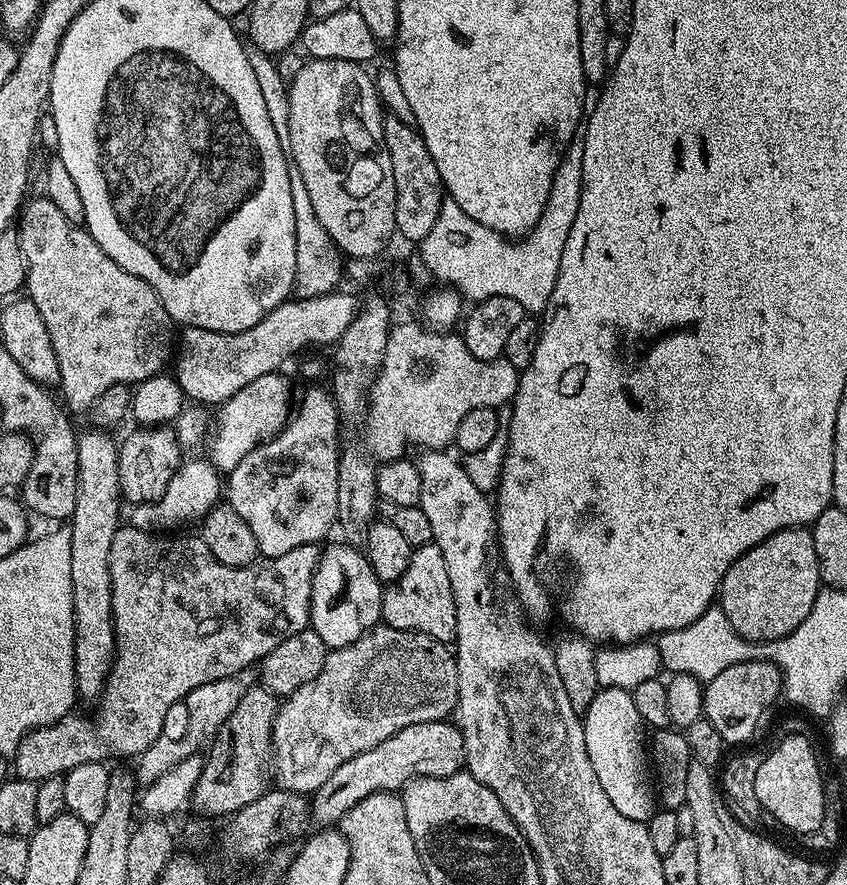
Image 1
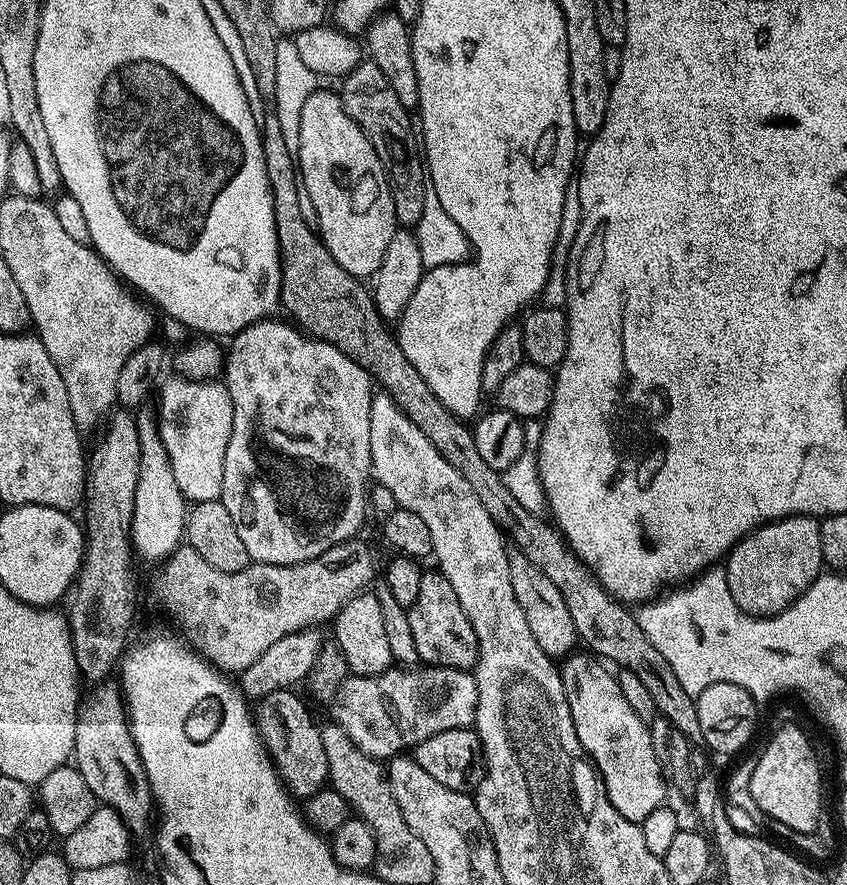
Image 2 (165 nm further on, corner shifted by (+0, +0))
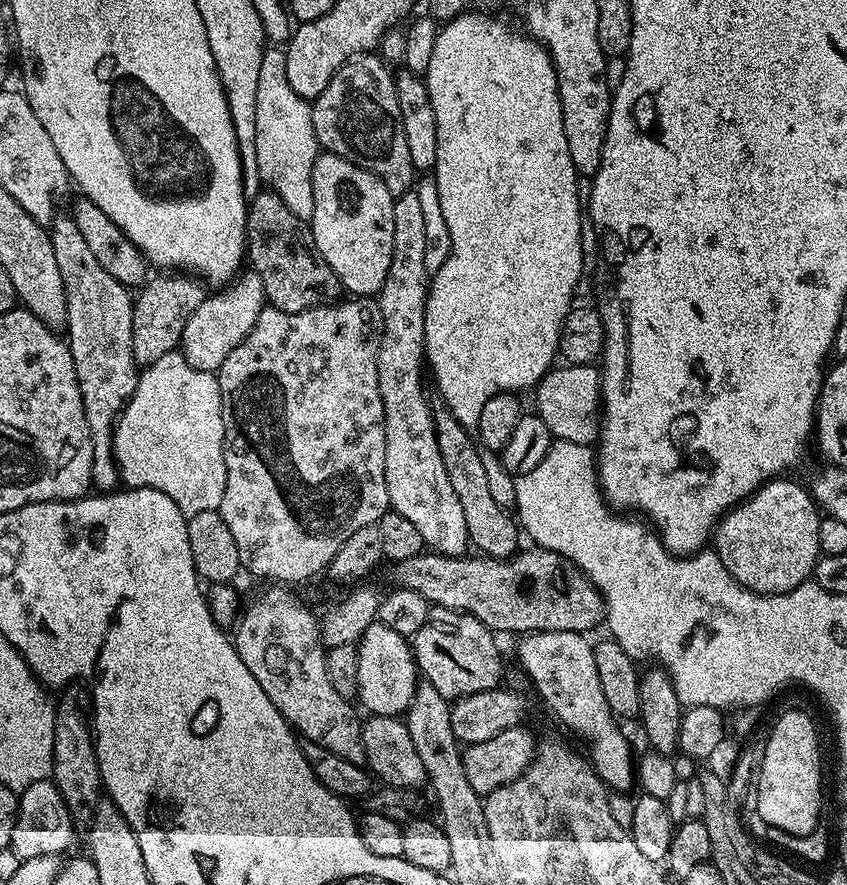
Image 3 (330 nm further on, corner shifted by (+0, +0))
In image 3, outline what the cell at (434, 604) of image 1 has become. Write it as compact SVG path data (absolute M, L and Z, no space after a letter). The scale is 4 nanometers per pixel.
M433 607L426 618L426 626L411 637L410 643L419 675L447 701L455 702L461 696L490 690L501 683L500 648L495 639L492 629L468 612Z

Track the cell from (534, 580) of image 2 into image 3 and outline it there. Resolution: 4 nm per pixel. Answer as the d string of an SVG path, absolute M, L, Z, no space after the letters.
M443 406L437 407L433 411L432 417L436 427L438 450L442 450L442 462L446 465L446 474L450 474L450 486L454 486L454 494L458 494L462 514L466 517L466 528L471 547L477 553L491 556L493 560L507 560L517 555L518 549L521 547L521 545L519 546L520 536L522 540L521 525L517 523L509 509L494 502L493 495L489 491L485 467L482 466L479 458L480 448L473 433L462 427L458 418L454 418L454 414L450 414L450 410Z

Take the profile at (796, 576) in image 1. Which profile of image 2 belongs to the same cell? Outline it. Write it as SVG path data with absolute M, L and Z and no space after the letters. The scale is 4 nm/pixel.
M788 516L785 520L775 520L773 524L763 524L763 526L754 529L749 536L745 536L743 540L739 540L733 546L732 551L726 557L726 582L730 586L730 594L734 594L734 602L738 602L738 606L742 611L749 612L751 616L777 616L782 610L786 610L792 605L822 575L822 569L824 567L822 538L820 537L820 520L815 516Z

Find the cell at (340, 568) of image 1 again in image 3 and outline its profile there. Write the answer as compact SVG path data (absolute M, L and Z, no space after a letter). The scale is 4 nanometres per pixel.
M377 622L366 626L362 638L358 641L356 653L358 654L356 694L359 703L364 703L365 713L373 716L400 716L406 713L418 683L418 669L409 637Z

